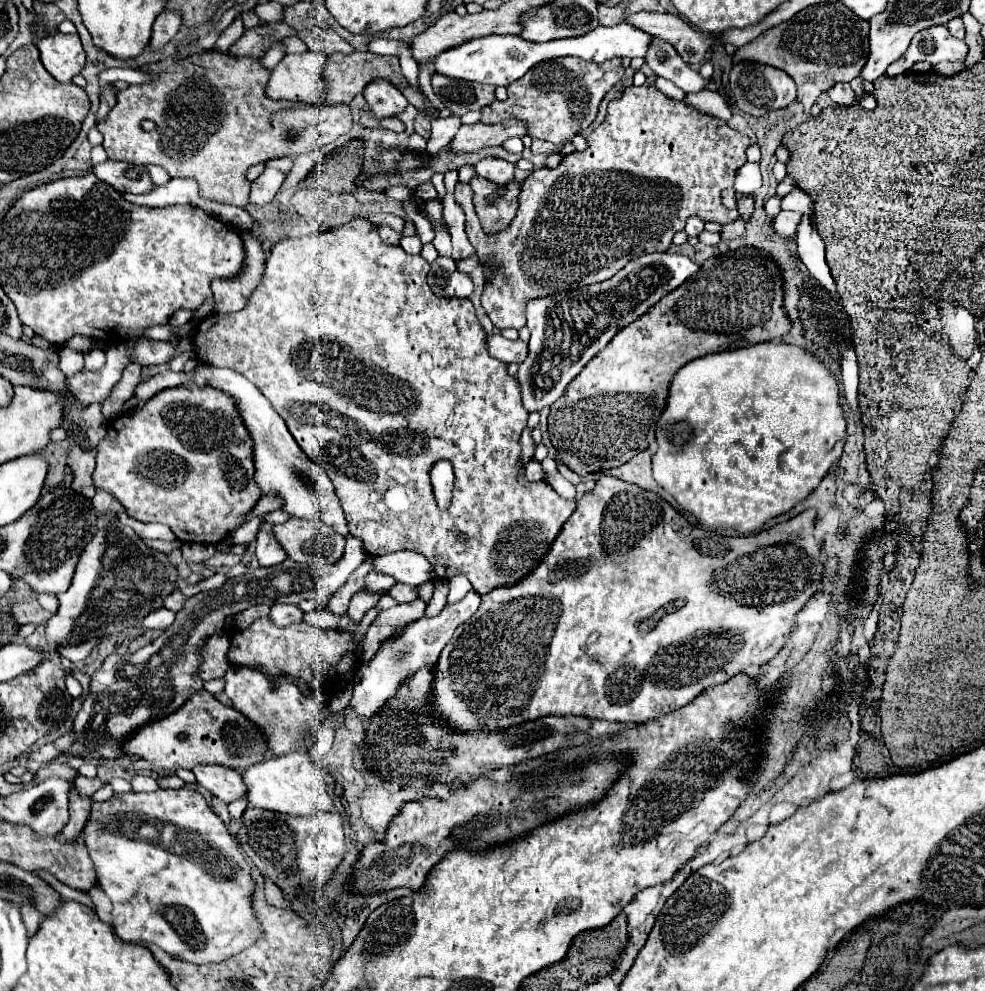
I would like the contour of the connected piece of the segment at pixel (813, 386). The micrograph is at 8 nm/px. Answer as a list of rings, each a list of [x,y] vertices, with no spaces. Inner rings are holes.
[[[762,342],[753,346],[747,346],[743,350],[731,350],[723,354],[707,354],[699,360],[693,360],[685,364],[681,370],[677,370],[675,378],[671,380],[671,390],[667,396],[667,406],[663,414],[659,416],[659,422],[655,426],[655,440],[657,440],[657,452],[653,454],[653,478],[655,482],[667,490],[679,506],[689,512],[701,528],[713,530],[713,532],[725,532],[727,536],[747,536],[753,532],[759,532],[763,524],[787,510],[791,510],[795,504],[805,500],[823,480],[823,476],[829,472],[829,468],[839,460],[843,446],[845,446],[845,416],[839,406],[839,390],[835,378],[823,368],[823,364],[801,350],[799,346],[791,344],[777,344],[777,342]]]

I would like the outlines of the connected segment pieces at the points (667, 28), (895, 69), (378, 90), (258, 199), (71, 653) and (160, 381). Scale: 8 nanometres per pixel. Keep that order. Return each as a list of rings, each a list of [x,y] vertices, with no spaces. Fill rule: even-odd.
[[[637,12],[637,14],[629,14],[625,18],[625,22],[651,36],[659,36],[659,38],[671,42],[687,64],[701,62],[705,58],[705,52],[713,44],[713,38],[705,36],[699,30],[693,30],[683,18],[679,18],[675,14]]]
[[[931,26],[915,34],[909,50],[887,68],[887,76],[897,76],[911,71],[915,62],[963,62],[967,58],[969,46],[965,40],[957,40],[949,34],[945,26]]]
[[[383,78],[371,82],[371,86],[363,90],[363,96],[367,98],[367,104],[377,118],[397,116],[407,106],[407,98],[403,98],[403,94],[399,94],[399,90],[395,90],[395,86]]]
[[[265,168],[265,172],[257,180],[253,180],[253,184],[251,184],[251,202],[259,204],[259,206],[271,202],[275,198],[277,190],[281,188],[285,176],[287,174],[281,170]]]
[[[89,640],[89,642],[83,642],[79,646],[63,646],[63,648],[57,648],[57,652],[59,652],[59,656],[65,656],[71,662],[83,662],[89,656],[91,648],[97,646],[97,642],[99,640]]]
[[[167,370],[165,374],[157,374],[157,376],[149,378],[147,382],[139,384],[137,390],[135,390],[135,396],[137,396],[139,400],[147,402],[147,400],[149,400],[151,396],[155,396],[157,392],[161,392],[161,390],[165,390],[165,388],[171,388],[171,386],[179,386],[179,384],[183,384],[185,380],[187,380],[187,372],[175,374],[175,372]]]

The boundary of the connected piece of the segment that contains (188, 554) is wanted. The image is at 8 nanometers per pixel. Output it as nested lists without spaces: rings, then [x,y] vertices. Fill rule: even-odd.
[[[183,544],[181,552],[183,552],[183,560],[185,562],[189,562],[189,564],[201,564],[209,556],[215,554],[215,546],[209,546],[209,544]]]

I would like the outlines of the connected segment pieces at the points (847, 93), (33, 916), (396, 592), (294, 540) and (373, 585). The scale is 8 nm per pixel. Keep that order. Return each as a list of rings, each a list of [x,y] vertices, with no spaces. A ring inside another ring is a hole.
[[[839,82],[839,84],[831,86],[831,90],[827,90],[827,96],[831,98],[831,102],[835,102],[839,106],[855,102],[855,92],[851,90],[851,86],[847,82]]]
[[[31,904],[23,910],[23,920],[25,920],[25,926],[27,926],[27,930],[29,930],[29,936],[31,934],[35,934],[35,928],[39,926],[39,920],[41,920],[43,916],[39,916],[39,910],[35,910]]]
[[[395,584],[389,590],[389,596],[393,596],[397,602],[411,602],[417,598],[417,588],[407,586],[407,584]]]
[[[289,518],[287,522],[273,526],[273,536],[293,562],[305,562],[315,568],[337,562],[345,546],[341,534],[315,520]]]
[[[369,572],[367,578],[365,578],[365,588],[367,590],[389,590],[391,586],[395,584],[395,580],[387,574],[381,574],[381,572]]]

